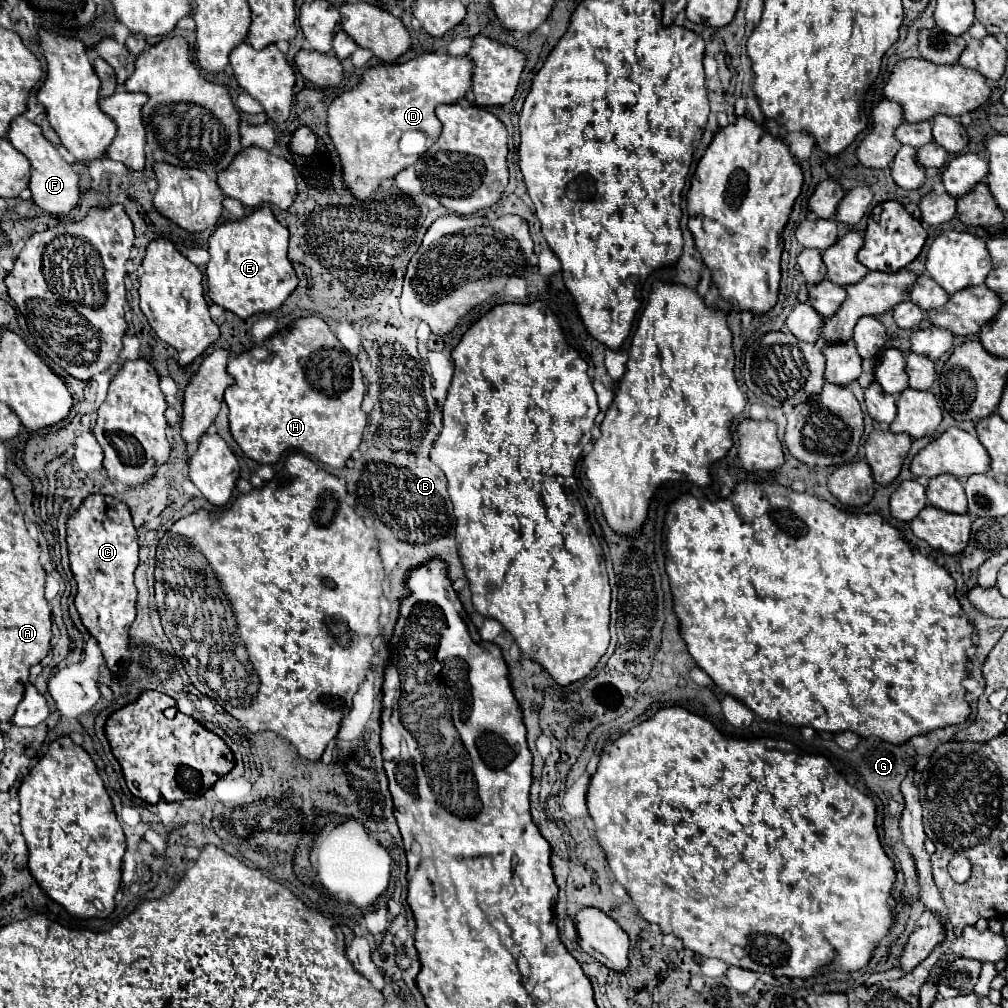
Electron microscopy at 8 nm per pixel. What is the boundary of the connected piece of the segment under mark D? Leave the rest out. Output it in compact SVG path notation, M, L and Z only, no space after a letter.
M422 53L420 57L400 65L378 65L368 69L356 89L342 93L332 101L332 105L328 107L328 135L332 137L334 147L340 153L344 169L342 177L346 179L346 187L350 187L354 197L368 199L382 179L396 177L398 171L414 165L418 157L436 143L440 135L440 123L434 115L434 109L440 103L460 101L472 89L472 69L474 63L468 57Z

